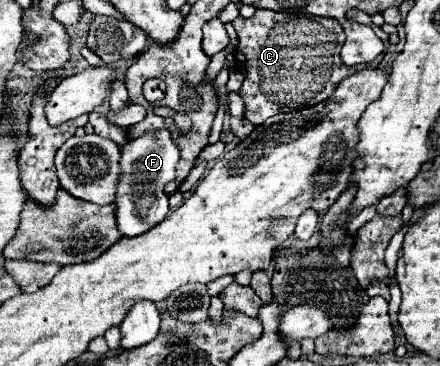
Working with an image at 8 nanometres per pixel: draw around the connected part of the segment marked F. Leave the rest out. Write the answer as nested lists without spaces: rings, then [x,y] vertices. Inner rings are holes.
[[[149,131],[147,135],[139,137],[139,139],[131,139],[127,145],[121,147],[123,175],[121,175],[121,181],[117,185],[117,201],[115,201],[115,205],[117,205],[117,225],[119,225],[119,231],[125,237],[137,237],[137,235],[153,229],[155,225],[159,225],[167,217],[169,205],[167,205],[167,195],[163,193],[163,187],[165,187],[165,183],[175,179],[177,161],[179,161],[179,149],[173,143],[169,131]]]

